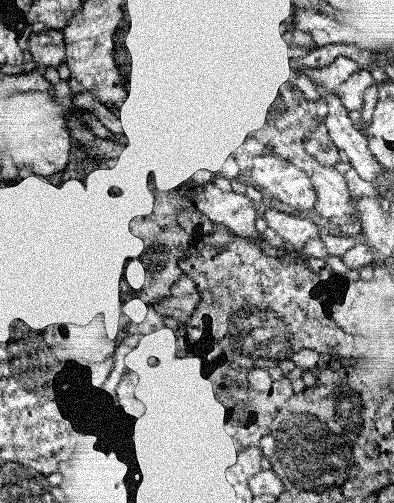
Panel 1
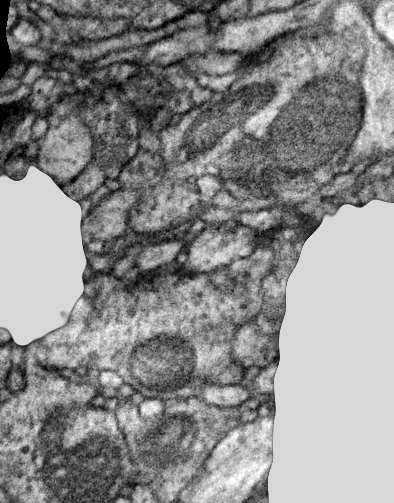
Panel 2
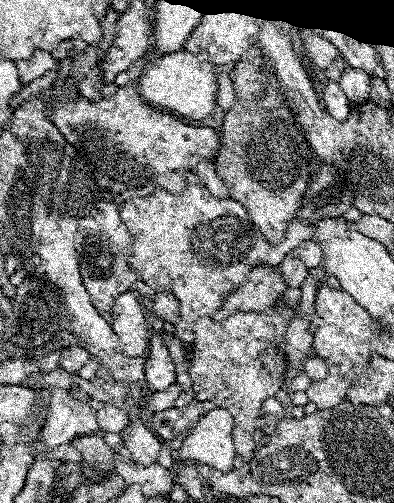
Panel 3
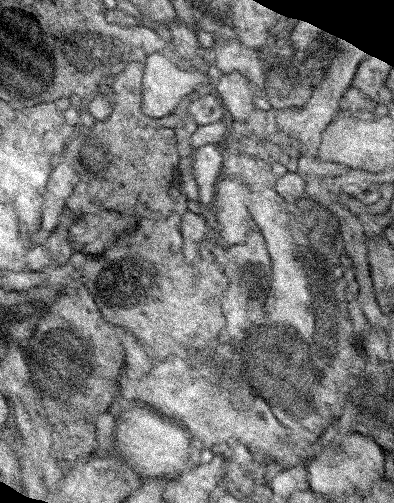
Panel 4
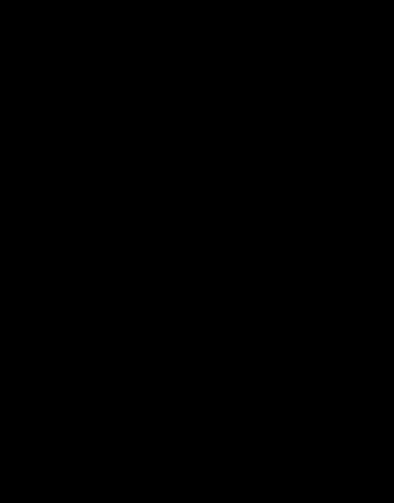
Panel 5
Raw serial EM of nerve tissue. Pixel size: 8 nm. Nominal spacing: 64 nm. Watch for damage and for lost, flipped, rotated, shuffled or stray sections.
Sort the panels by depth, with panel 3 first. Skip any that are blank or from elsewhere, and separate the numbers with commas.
3, 4, 1, 2

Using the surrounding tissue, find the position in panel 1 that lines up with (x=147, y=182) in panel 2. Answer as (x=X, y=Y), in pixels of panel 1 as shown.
(x=310, y=157)

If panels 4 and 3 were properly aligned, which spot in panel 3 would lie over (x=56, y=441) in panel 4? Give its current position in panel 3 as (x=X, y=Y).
(x=271, y=75)

